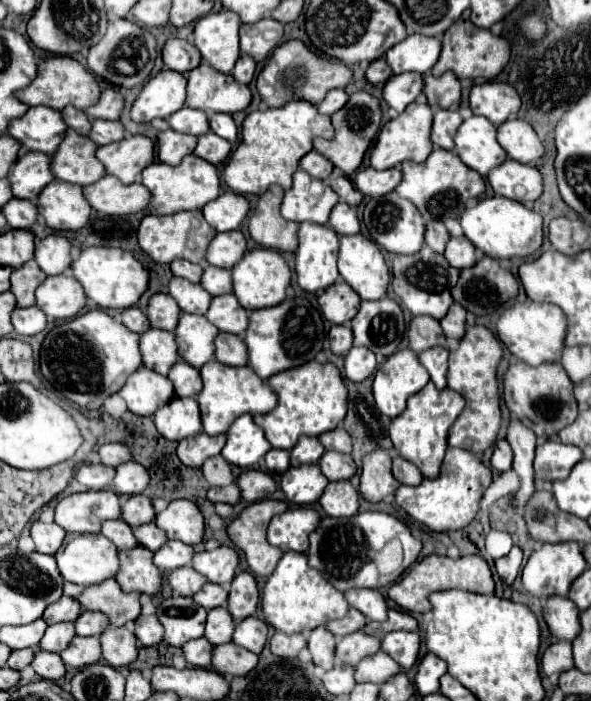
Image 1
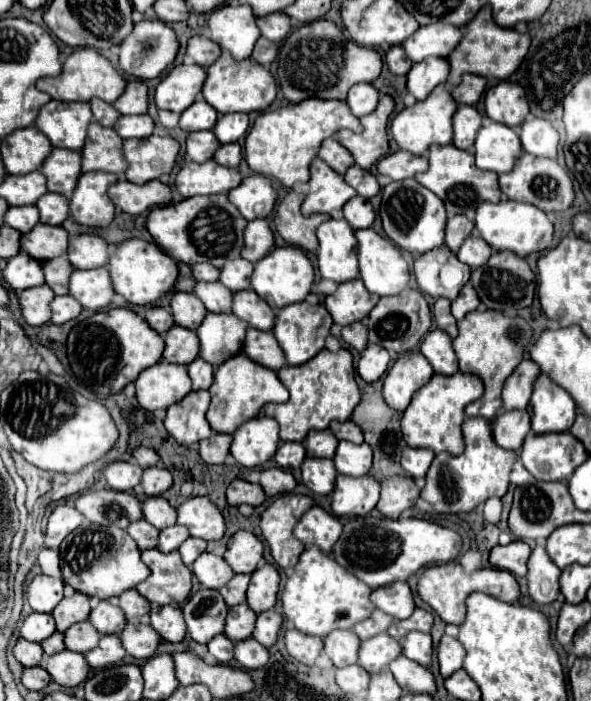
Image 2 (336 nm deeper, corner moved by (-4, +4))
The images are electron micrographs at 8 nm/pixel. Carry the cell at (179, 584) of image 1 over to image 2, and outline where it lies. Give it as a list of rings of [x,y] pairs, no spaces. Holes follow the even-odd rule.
[[[203,552],[193,562],[191,570],[197,576],[197,580],[201,582],[201,586],[217,588],[217,590],[235,576],[235,572],[229,568],[229,564],[221,556],[215,556],[211,552]]]

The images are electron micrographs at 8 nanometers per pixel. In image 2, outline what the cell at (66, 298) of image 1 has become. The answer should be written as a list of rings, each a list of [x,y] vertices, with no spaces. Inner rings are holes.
[[[103,266],[95,270],[75,270],[71,274],[69,294],[89,310],[101,310],[109,306],[115,296],[109,268]]]

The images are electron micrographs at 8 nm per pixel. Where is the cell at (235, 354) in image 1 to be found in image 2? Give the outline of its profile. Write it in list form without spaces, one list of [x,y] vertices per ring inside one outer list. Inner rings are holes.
[[[247,330],[243,352],[253,358],[253,362],[267,366],[271,370],[279,370],[285,366],[285,354],[281,354],[281,346],[277,338],[273,338],[273,332],[263,332],[263,330]]]

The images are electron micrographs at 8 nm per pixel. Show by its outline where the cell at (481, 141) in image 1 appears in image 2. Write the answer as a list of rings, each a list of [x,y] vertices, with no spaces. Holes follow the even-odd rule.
[[[491,122],[489,126],[479,130],[475,140],[475,158],[479,168],[505,174],[513,170],[521,154],[523,146],[513,128]]]

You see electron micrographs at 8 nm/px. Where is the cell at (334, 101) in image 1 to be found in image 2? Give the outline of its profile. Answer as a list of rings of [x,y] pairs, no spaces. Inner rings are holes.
[[[357,84],[349,90],[347,96],[347,104],[351,106],[357,118],[371,114],[377,108],[377,102],[379,102],[379,90],[373,84]]]

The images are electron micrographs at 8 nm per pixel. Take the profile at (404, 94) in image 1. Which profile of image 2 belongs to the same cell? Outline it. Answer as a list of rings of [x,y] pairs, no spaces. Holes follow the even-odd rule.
[[[425,58],[425,62],[413,64],[407,74],[407,90],[417,98],[423,100],[431,94],[437,84],[447,82],[449,76],[449,62],[447,58]]]

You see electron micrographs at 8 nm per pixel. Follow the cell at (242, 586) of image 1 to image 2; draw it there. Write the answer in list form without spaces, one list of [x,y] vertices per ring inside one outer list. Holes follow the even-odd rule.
[[[263,564],[251,574],[251,584],[247,590],[247,604],[259,614],[275,606],[279,592],[279,572],[273,564]]]

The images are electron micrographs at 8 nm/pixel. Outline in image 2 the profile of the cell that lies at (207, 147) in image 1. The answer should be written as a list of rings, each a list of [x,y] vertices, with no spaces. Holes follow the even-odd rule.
[[[223,144],[217,150],[217,156],[213,156],[215,162],[219,162],[221,166],[229,166],[229,168],[237,168],[241,162],[241,146],[239,144]]]

